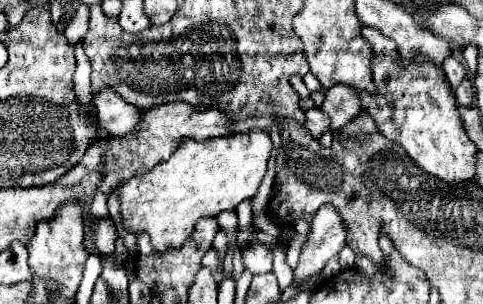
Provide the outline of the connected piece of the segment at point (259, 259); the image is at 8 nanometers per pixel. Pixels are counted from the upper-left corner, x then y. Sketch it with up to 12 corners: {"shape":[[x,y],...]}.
{"shape":[[253,241],[243,251],[243,265],[253,275],[273,269],[269,247]]}

